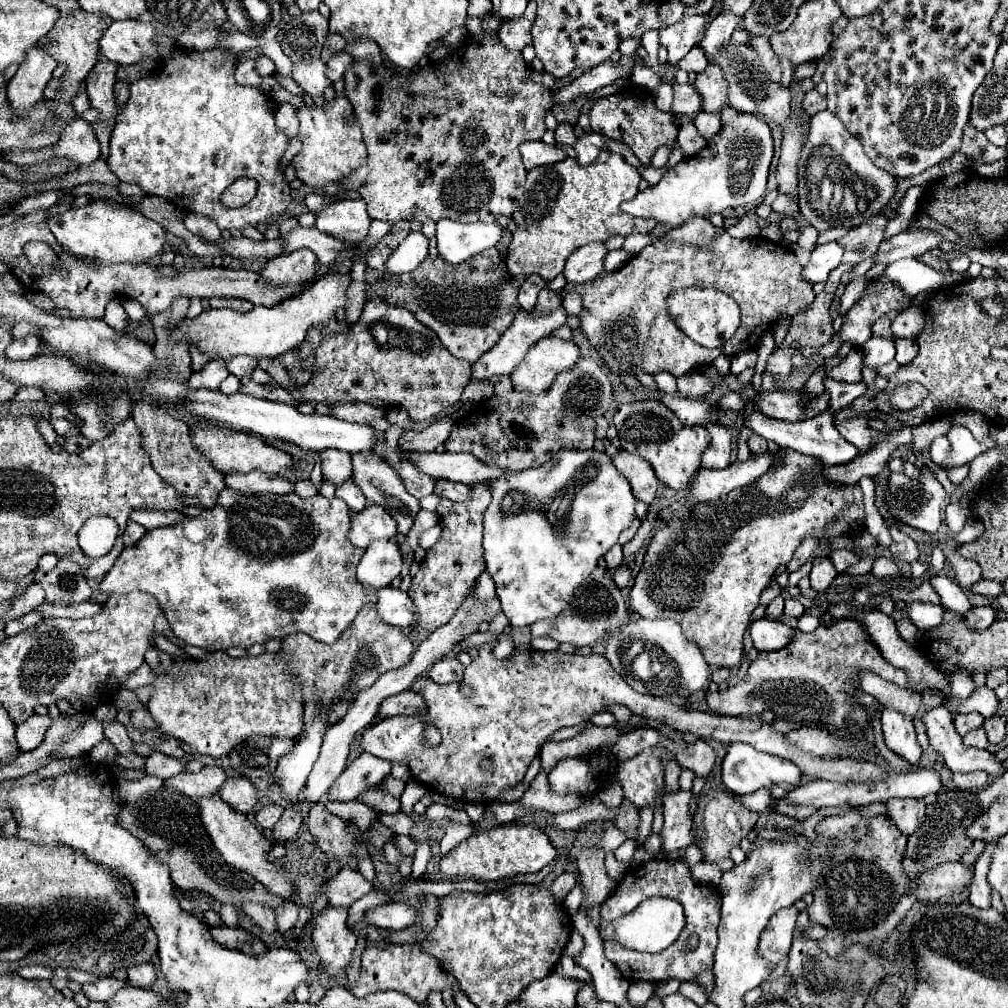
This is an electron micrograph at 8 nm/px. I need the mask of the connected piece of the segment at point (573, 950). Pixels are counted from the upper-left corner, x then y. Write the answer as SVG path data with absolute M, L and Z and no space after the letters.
M573 929L571 931L571 935L569 935L569 941L567 941L567 947L565 947L565 955L569 955L569 957L575 957L575 955L579 955L583 951L583 937L581 937L581 933L577 931L577 929Z

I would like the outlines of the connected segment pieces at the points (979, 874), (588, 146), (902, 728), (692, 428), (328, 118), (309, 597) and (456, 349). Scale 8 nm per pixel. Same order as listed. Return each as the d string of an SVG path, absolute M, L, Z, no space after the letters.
M997 841L987 843L985 851L981 853L981 857L975 863L975 881L969 887L969 901L979 909L991 907L991 885L987 883L987 873L989 873L991 855L993 855L995 845L997 845Z
M589 133L581 139L577 139L577 143L573 145L573 149L577 151L577 161L579 165L591 165L597 161L601 149L607 145L607 137L601 133Z
M883 709L883 713L881 713L881 731L883 731L885 745L893 753L907 759L911 765L919 763L921 745L917 743L915 727L913 727L911 719L903 717L895 709Z
M633 401L623 403L613 417L613 423L619 431L621 447L629 453L635 453L647 459L657 473L659 481L669 485L671 489L687 489L689 479L701 465L701 455L707 449L711 437L703 425L685 425L679 417L667 409L661 401Z
M335 97L325 107L301 107L297 109L297 117L301 121L299 135L303 141L303 149L293 157L293 167L303 183L321 189L327 183L343 181L367 161L367 149L361 137L361 129L347 97Z
M223 489L217 497L215 507L205 509L199 517L185 517L183 521L179 521L177 525L169 525L169 527L157 527L145 533L145 537L141 537L141 541L137 541L131 547L125 547L119 555L119 559L115 559L115 565L111 567L111 571L103 577L103 581L99 583L99 589L107 595L123 595L123 593L131 593L133 589L137 591L145 591L151 593L153 597L157 597L157 601L161 603L167 621L173 629L173 633L183 639L187 645L197 645L197 647L205 647L209 651L221 651L227 647L251 647L255 643L265 643L271 637L279 637L283 639L289 633L297 633L303 631L309 637L313 637L315 641L321 643L335 643L337 637L349 627L349 623L355 619L355 615L369 603L375 603L375 589L367 589L363 585L359 585L355 581L355 567L359 565L365 549L359 549L355 545L351 545L351 541L347 539L347 533L351 529L351 515L347 505L333 497L333 499L325 499L321 495L315 495L311 499L299 499L295 493L287 493L287 495L275 495L275 493L259 493L259 495L251 495L251 493L239 493L235 489Z
M495 247L467 259L461 265L449 265L443 257L427 257L417 271L401 275L399 283L385 291L389 305L399 305L431 327L441 343L459 359L475 363L511 325L515 317L519 285L505 271L505 263Z

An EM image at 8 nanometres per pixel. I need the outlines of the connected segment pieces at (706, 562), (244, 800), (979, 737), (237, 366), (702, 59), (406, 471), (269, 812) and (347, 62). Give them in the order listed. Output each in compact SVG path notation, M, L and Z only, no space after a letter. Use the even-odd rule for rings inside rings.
M779 449L775 453L775 463L773 467L761 475L755 483L751 485L745 485L743 489L733 489L727 497L719 499L719 501L713 501L711 505L701 505L701 507L693 507L693 509L683 509L677 517L673 517L671 521L667 521L661 529L657 529L655 537L651 539L649 547L647 547L647 555L645 555L645 563L635 579L635 585L631 589L631 611L633 613L639 613L641 617L647 617L647 619L675 619L679 621L679 625L683 627L683 635L697 643L705 661L711 665L711 667L737 667L743 659L743 637L745 637L745 631L751 623L751 613L753 609L759 605L759 595L761 591L771 583L771 579L775 577L775 571L779 565L785 565L791 561L793 553L795 553L795 547L805 539L805 537L823 537L823 535L857 535L863 531L863 521L865 521L865 507L863 507L863 497L861 497L861 487L859 485L851 485L851 487L845 487L845 485L833 485L827 481L827 477L823 475L823 463L819 457L813 457L813 455L803 455L803 453L797 453L797 451L791 451L791 449Z
M229 777L219 789L221 797L239 813L249 813L257 805L257 791L247 777Z
M981 727L981 729L975 729L975 731L971 731L971 733L967 733L967 735L963 737L963 743L969 745L969 747L977 747L977 749L989 749L987 733L985 733L983 727Z
M233 357L231 361L227 361L227 369L229 373L237 375L237 377L245 377L251 375L257 367L257 359L255 357Z
M695 46L679 62L678 67L687 72L700 73L709 64L708 59L701 47ZM699 57L699 61L697 61Z
M407 461L401 463L397 473L399 473L399 477L403 477L403 483L407 485L407 491L417 499L431 495L433 489L435 489L435 479L427 477L425 473L415 469L415 465L411 465Z
M265 805L255 813L255 819L263 829L271 829L279 821L281 813L283 813L281 805Z
M347 51L333 55L333 57L327 61L327 77L329 77L331 81L341 79L343 73L351 67L351 63L353 63L353 57L351 57Z

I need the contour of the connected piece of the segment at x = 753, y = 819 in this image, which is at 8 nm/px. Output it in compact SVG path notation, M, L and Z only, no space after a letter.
M711 789L703 793L699 799L699 809L703 811L703 831L695 833L695 845L701 849L703 861L721 867L721 871L727 871L735 865L729 851L737 847L743 837L747 837L747 833L755 827L759 815L745 809L743 803L725 789Z

